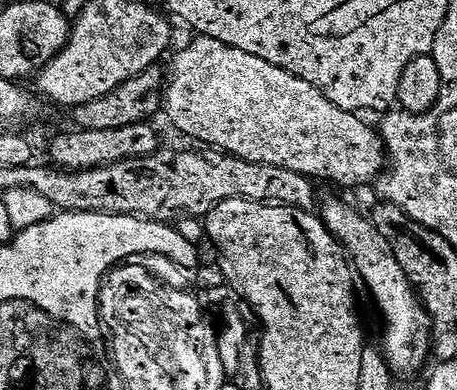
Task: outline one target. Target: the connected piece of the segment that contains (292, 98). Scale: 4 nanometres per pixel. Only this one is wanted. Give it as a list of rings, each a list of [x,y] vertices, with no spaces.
[[[198,36],[195,37],[195,42],[190,42],[187,44],[186,47],[183,48],[182,51],[179,52],[178,55],[175,56],[174,59],[170,62],[170,70],[168,66],[168,81],[165,83],[164,86],[164,110],[165,113],[170,113],[170,118],[174,121],[174,126],[176,129],[179,130],[182,134],[187,134],[190,138],[195,138],[195,143],[198,144],[205,144],[207,147],[210,148],[217,148],[220,150],[225,150],[228,154],[235,154],[237,158],[244,158],[249,162],[260,162],[265,166],[283,166],[284,168],[288,168],[292,172],[300,172],[301,174],[305,174],[309,176],[311,179],[319,180],[318,178],[331,178],[334,182],[370,182],[373,183],[375,180],[382,177],[384,171],[387,169],[388,166],[388,155],[386,153],[386,143],[383,142],[381,133],[377,129],[373,130],[372,127],[369,126],[368,123],[365,122],[365,117],[359,116],[355,111],[352,110],[345,110],[344,108],[340,108],[336,104],[332,104],[332,100],[328,100],[326,98],[326,93],[317,86],[313,86],[308,80],[304,80],[300,76],[293,74],[292,72],[288,72],[284,68],[277,66],[276,64],[270,64],[268,60],[262,60],[260,56],[252,56],[248,52],[244,52],[240,48],[234,48],[229,46],[228,44],[224,44],[220,40],[216,40],[215,38],[207,38],[205,36]]]

